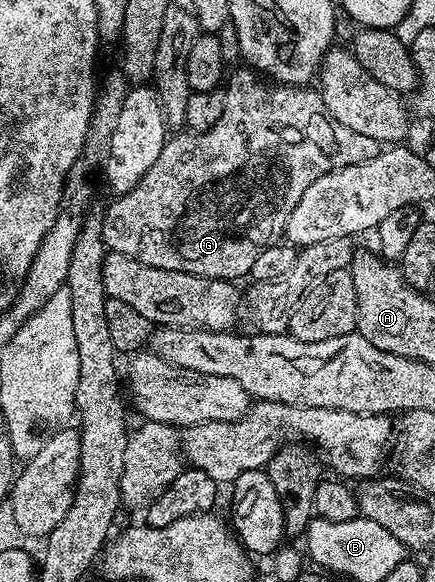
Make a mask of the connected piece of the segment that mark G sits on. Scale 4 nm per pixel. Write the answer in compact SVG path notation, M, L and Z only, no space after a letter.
M243 68L237 73L229 72L227 74L222 119L218 119L218 123L214 123L214 127L199 131L173 132L162 147L162 155L158 155L158 160L151 165L150 171L146 171L146 175L142 175L142 179L138 179L136 186L130 191L111 198L113 201L109 203L108 210L103 210L102 213L104 243L111 252L129 256L130 259L136 259L150 267L162 267L166 271L182 271L230 282L235 282L236 277L247 278L254 267L254 250L266 249L285 236L285 218L294 211L294 207L298 207L298 199L302 199L302 195L306 195L306 187L310 187L310 183L314 183L314 179L318 179L323 173L330 172L331 169L366 163L379 155L382 148L381 142L371 139L367 135L358 135L358 131L353 131L350 127L345 127L342 123L334 120L326 111L324 100L320 98L320 94L315 88L308 87L301 91L293 85L265 83L251 68Z

